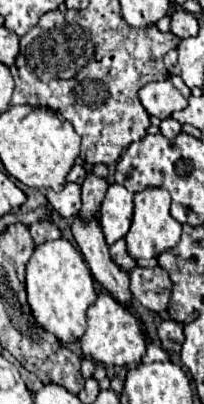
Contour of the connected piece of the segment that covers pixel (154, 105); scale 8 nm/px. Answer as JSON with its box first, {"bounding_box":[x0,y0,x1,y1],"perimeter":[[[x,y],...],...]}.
{"bounding_box":[139,79,187,119],"perimeter":[[[169,79],[145,85],[139,91],[139,99],[147,109],[147,113],[159,119],[165,119],[173,111],[181,111],[187,107],[187,99],[175,89],[175,85]]]}

